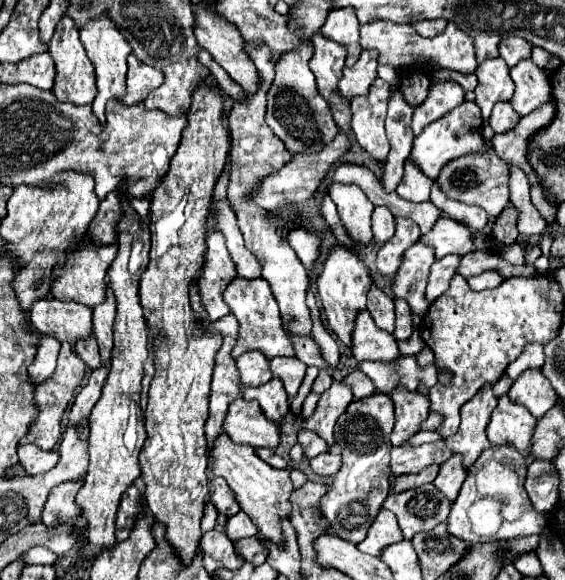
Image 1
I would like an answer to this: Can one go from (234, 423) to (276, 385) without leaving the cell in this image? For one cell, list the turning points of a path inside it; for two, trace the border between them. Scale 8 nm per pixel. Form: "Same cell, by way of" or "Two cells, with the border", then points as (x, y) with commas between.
Two cells, with the border (241, 395), (245, 400), (256, 400), (257, 402), (259, 402), (260, 407), (263, 409), (264, 415), (270, 421), (279, 424)

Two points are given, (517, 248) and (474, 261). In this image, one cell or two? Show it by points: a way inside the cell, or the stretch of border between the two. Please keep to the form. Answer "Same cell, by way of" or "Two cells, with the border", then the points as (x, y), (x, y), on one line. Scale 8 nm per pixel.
Two cells, with the border (497, 250), (497, 252), (505, 260), (507, 260), (509, 264), (521, 265), (525, 263)

